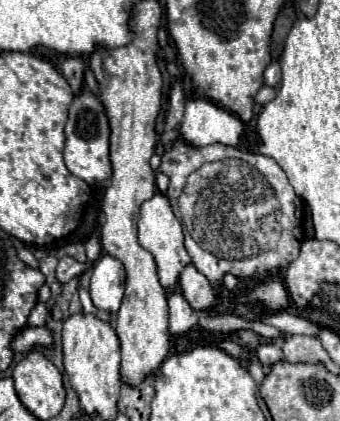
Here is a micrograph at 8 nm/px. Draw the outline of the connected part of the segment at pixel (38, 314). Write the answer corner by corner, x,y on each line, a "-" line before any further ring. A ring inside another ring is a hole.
37,303
37,305
33,307
31,315
29,315
29,325
31,325
31,327
45,325
45,321
47,321
47,315
49,315
49,311
47,311
45,303

